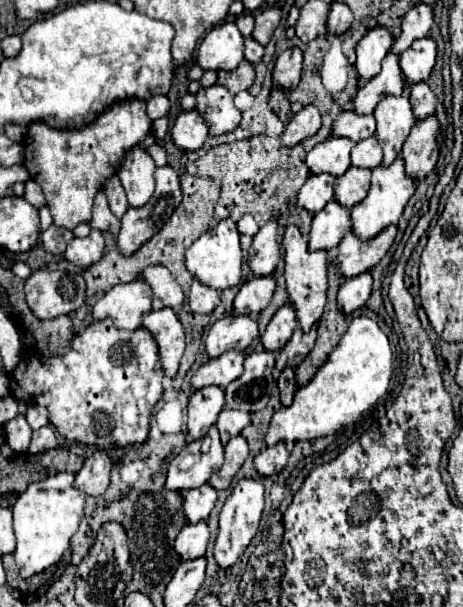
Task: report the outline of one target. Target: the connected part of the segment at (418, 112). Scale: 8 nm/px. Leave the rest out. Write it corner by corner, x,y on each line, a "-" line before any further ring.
417,83
409,89
409,101
415,111
415,119
425,119
435,113
435,95
427,83

